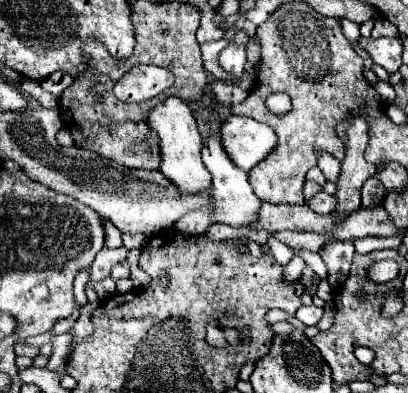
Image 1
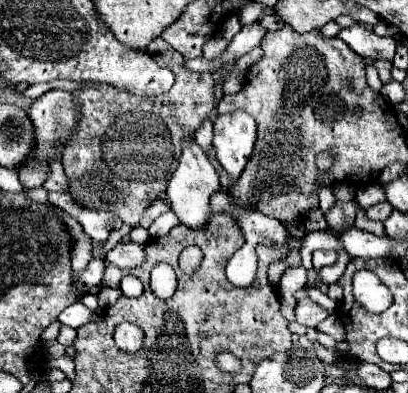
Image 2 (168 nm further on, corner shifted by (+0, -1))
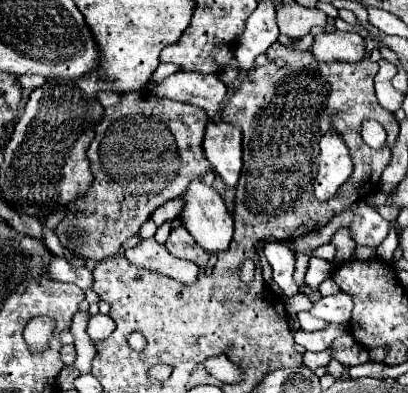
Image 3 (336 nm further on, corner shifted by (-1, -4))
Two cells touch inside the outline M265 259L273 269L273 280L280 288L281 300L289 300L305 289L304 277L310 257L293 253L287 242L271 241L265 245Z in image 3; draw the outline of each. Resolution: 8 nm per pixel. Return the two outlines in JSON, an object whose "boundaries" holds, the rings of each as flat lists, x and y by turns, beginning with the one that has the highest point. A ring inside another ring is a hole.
{"boundaries":[[[271,241,265,245,265,259,273,269,273,280,280,288,281,300,289,300,303,291,295,281,295,253,287,242]],[[304,252,295,254,295,281,302,290,305,289,304,277,309,267,309,260,310,257]]]}

